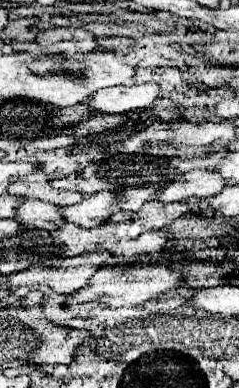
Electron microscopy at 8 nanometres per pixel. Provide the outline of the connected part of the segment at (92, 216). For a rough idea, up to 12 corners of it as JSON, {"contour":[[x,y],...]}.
{"contour":[[96,192],[62,208],[68,222],[98,226],[112,216],[120,192]]}

